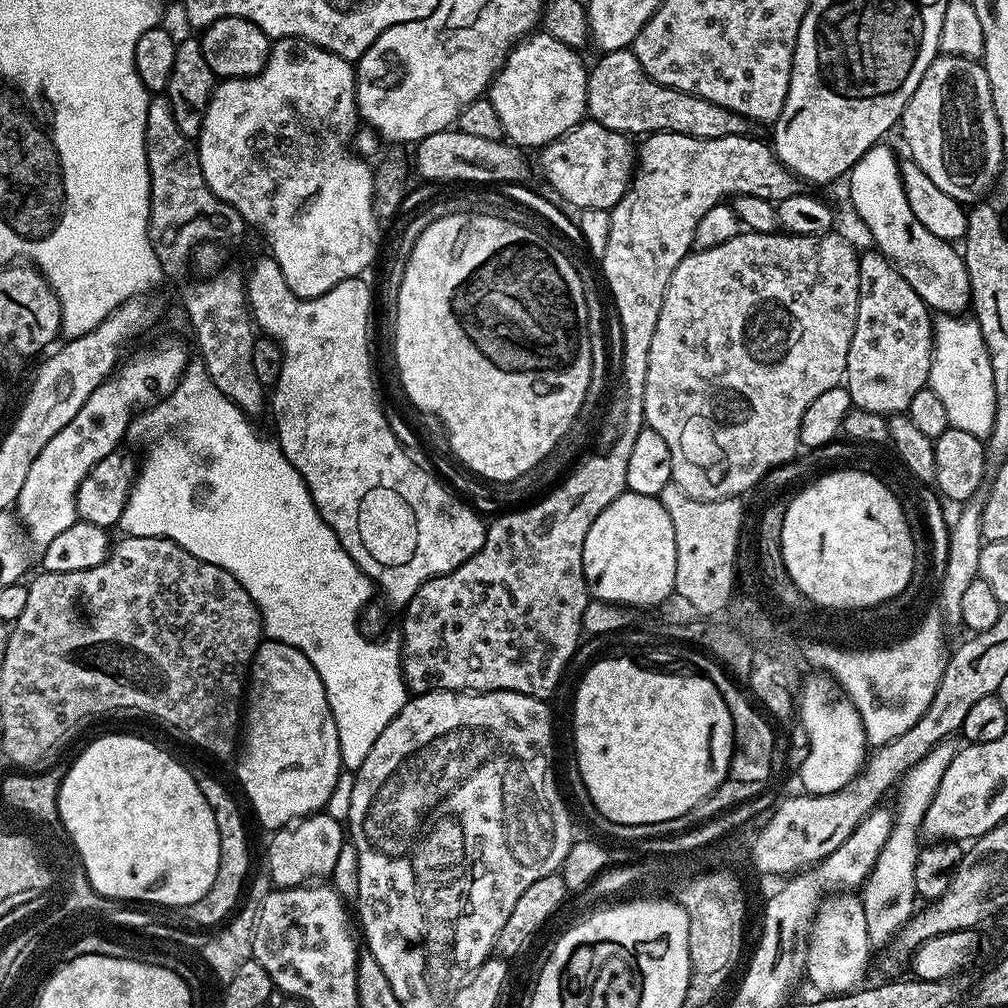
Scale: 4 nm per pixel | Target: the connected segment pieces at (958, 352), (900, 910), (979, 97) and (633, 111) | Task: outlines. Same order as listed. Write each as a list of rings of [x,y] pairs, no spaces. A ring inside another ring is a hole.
[[[956,314],[935,317],[928,387],[938,394],[942,406],[946,406],[951,427],[986,438],[994,426],[994,374],[990,371],[990,354],[986,354],[986,342],[982,342],[975,319],[960,319],[964,318]]]
[[[952,742],[937,744],[926,758],[922,758],[914,767],[904,773],[899,785],[900,797],[894,803],[894,819],[890,838],[886,838],[886,846],[882,846],[882,854],[878,854],[878,862],[862,885],[862,899],[866,926],[869,937],[885,942],[891,941],[896,933],[912,919],[917,911],[918,896],[915,888],[915,864],[922,846],[916,842],[921,835],[920,827],[926,818],[926,810],[930,810],[930,802],[938,790],[938,782],[942,782],[942,774],[946,774],[946,766],[956,756],[957,745]]]
[[[938,54],[934,62],[930,62],[930,70],[926,70],[922,82],[918,82],[918,90],[914,90],[910,102],[904,107],[898,128],[904,131],[907,155],[934,182],[934,186],[938,186],[938,190],[946,190],[950,198],[971,206],[983,201],[987,197],[984,195],[997,187],[1000,167],[1004,165],[1002,130],[998,126],[998,114],[994,110],[983,63],[963,56]]]
[[[629,49],[605,52],[599,59],[596,65],[591,65],[588,74],[587,115],[602,126],[632,138],[653,132],[677,132],[699,140],[745,135],[744,117],[706,102],[706,98],[698,98],[689,92],[679,92],[654,82]]]

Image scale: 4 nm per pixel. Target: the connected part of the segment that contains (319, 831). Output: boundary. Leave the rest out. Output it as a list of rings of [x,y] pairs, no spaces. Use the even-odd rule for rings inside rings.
[[[326,811],[314,812],[310,816],[288,825],[287,828],[278,828],[271,833],[268,840],[268,864],[266,870],[270,874],[273,885],[277,888],[299,888],[301,884],[319,881],[321,878],[331,877],[334,866],[337,865],[338,854],[346,841],[346,828],[340,820],[330,818]]]

